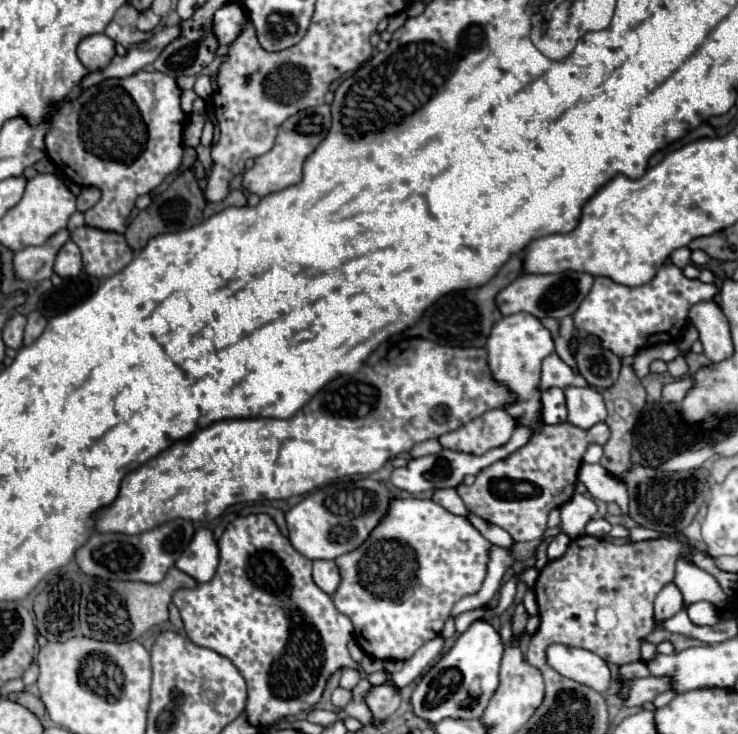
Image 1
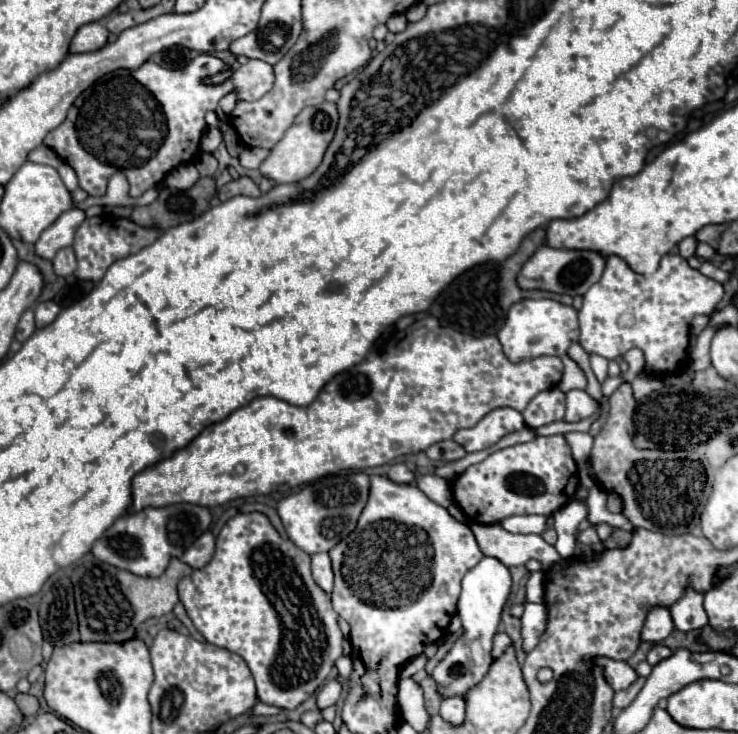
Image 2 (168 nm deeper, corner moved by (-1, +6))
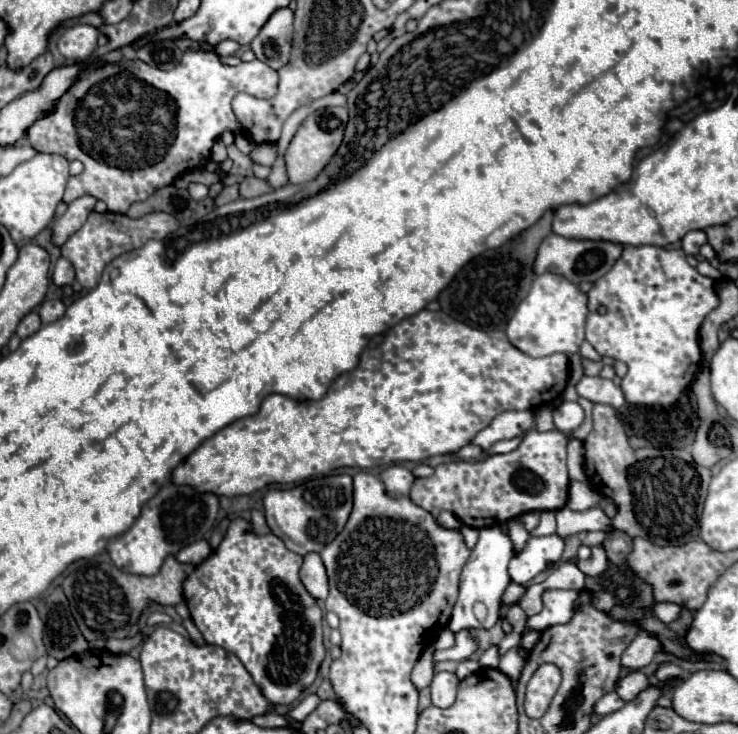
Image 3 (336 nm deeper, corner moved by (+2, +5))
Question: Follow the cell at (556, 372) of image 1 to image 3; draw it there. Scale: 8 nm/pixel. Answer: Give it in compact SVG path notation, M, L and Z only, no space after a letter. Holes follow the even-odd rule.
M423 309L385 333L377 349L365 349L359 365L333 381L321 401L297 401L269 395L259 413L243 417L209 437L175 471L175 485L191 485L215 495L249 495L271 483L299 483L307 477L327 475L339 467L371 469L401 461L421 461L433 455L457 453L473 441L503 411L525 411L551 405L569 379L569 355L531 357L513 347L505 331L473 329L443 311Z

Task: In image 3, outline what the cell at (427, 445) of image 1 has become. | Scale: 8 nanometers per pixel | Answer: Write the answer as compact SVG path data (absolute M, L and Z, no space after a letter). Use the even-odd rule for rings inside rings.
M469 443L469 445L465 445L465 447L457 453L457 457L459 457L459 459L465 459L465 461L469 461L469 459L481 459L481 457L483 457L483 449L477 447L477 445L473 445L473 443Z

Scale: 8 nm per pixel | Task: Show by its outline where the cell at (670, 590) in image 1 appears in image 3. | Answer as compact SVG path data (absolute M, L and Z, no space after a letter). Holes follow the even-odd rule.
M639 631L637 637L625 649L625 653L621 657L621 667L629 669L629 671L643 669L653 661L653 655L657 653L657 649L659 649L659 641L653 635L649 635L647 631Z

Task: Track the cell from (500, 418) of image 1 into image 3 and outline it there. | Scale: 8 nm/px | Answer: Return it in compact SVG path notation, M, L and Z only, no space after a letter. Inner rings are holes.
M505 411L497 415L489 427L479 431L473 443L479 445L483 451L487 451L493 443L523 435L533 427L535 427L533 411Z

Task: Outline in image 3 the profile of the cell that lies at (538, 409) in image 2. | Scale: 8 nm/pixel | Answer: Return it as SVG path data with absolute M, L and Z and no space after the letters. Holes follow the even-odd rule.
M519 435L519 437L515 437L515 439L511 439L511 441L499 441L499 443L495 443L489 451L487 451L487 455L499 455L499 453L509 453L509 451L513 451L519 443L521 443L521 439L523 439L523 435Z

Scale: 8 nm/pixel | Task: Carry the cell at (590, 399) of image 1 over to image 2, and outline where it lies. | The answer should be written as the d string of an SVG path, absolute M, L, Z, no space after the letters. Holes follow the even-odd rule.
M570 390L566 394L566 422L578 422L598 412L600 404L586 390Z

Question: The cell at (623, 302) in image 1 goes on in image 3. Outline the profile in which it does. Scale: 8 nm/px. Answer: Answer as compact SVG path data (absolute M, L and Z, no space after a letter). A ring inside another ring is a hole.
M655 245L625 247L621 259L615 267L603 275L589 291L589 317L585 339L595 347L599 355L621 359L627 363L627 374L620 387L625 401L631 405L647 407L671 407L679 403L683 391L695 379L701 367L701 347L699 347L699 327L703 319L719 305L719 297L713 287L713 279L699 275L685 259L683 249L663 249ZM597 305L605 305L607 313L599 315Z

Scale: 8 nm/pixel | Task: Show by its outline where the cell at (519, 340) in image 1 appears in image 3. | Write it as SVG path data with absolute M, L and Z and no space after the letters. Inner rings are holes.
M543 273L537 275L529 295L511 317L507 325L507 337L517 349L531 357L545 357L553 353L579 353L579 347L585 339L587 311L587 293L583 293L575 283L567 283L563 275Z

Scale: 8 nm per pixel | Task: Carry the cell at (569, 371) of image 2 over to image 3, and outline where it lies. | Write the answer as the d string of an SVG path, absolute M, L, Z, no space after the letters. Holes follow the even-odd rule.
M581 377L581 381L577 383L575 389L577 389L579 397L585 397L593 403L611 405L615 409L625 405L623 391L619 387L615 387L613 381L607 381L607 379L601 379L601 377Z

